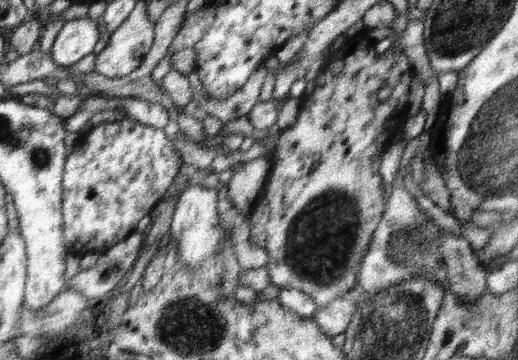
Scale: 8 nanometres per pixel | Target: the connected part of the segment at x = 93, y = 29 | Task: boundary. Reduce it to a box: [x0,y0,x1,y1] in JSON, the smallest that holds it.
[52,16,99,67]

